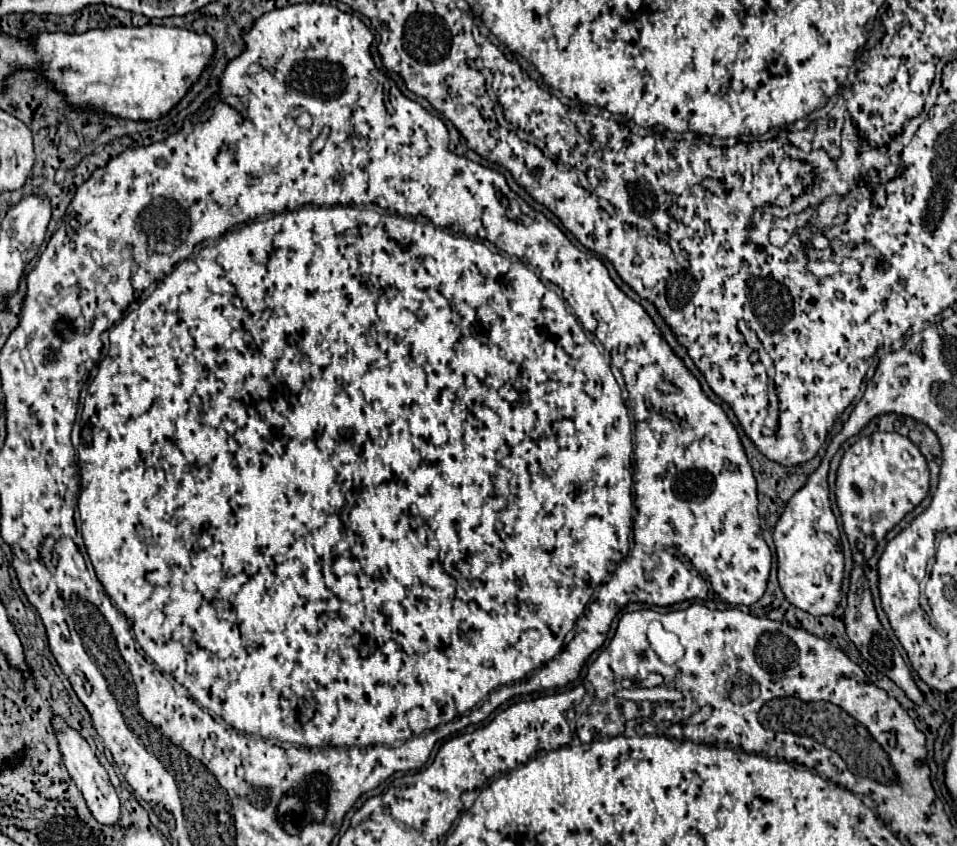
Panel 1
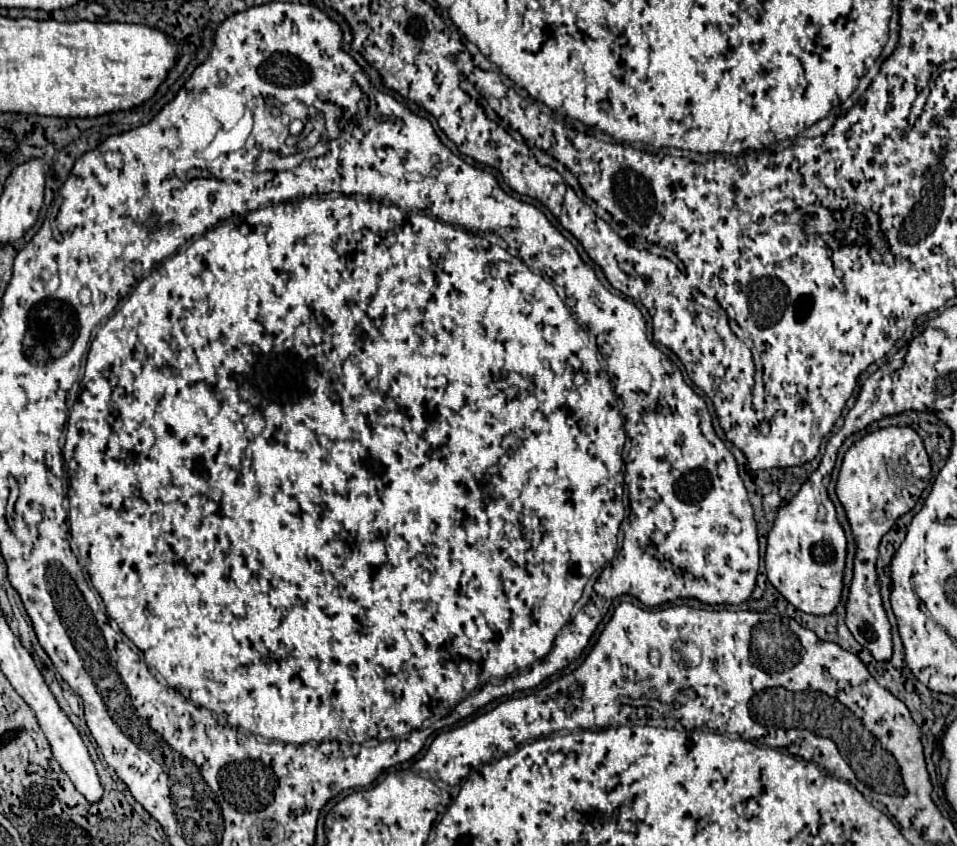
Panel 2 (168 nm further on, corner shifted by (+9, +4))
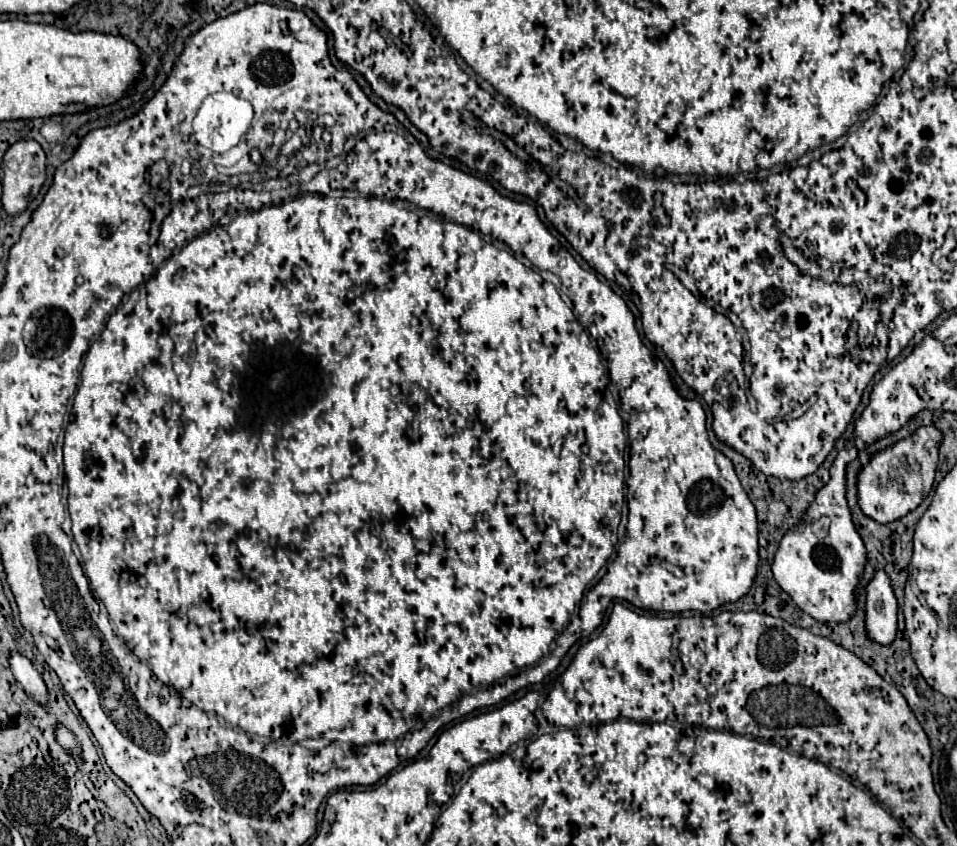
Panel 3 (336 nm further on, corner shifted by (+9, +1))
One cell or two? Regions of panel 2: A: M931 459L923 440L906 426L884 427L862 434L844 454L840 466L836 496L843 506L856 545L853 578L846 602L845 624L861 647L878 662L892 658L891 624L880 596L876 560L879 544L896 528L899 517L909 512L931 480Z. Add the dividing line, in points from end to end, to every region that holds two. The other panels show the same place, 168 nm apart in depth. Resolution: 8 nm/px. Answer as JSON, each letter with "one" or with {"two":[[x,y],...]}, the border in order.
{"A":"one"}

